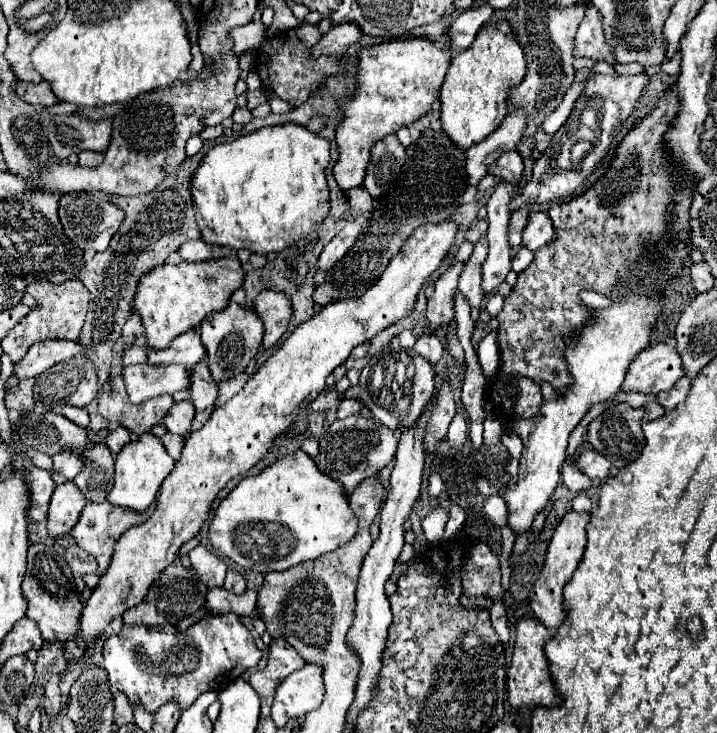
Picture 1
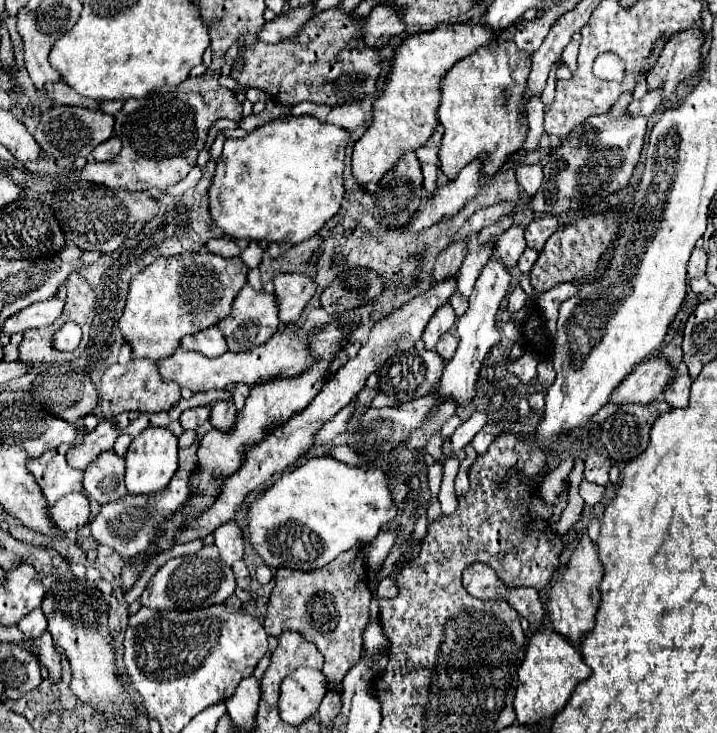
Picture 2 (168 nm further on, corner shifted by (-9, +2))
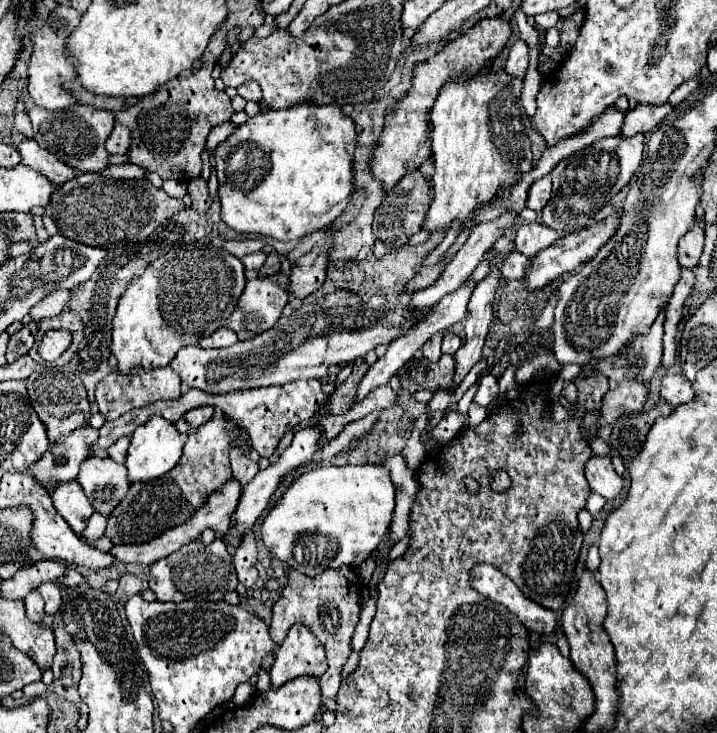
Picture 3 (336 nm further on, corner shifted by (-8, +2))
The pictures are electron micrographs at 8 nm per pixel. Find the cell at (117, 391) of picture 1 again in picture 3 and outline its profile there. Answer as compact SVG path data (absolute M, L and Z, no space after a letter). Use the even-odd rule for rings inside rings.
M170 366L156 368L150 372L138 370L136 374L128 374L128 376L112 372L96 386L96 404L98 404L100 414L106 420L116 420L134 408L142 408L146 404L152 404L158 400L170 400L178 396L180 396L180 376Z

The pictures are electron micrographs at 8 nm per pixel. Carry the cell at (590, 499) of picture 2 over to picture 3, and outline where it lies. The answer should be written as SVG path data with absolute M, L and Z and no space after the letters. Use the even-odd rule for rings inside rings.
M592 492L590 498L588 498L588 502L586 502L586 510L594 516L594 514L598 514L604 508L604 504L606 504L606 500L602 496L598 496L598 494Z

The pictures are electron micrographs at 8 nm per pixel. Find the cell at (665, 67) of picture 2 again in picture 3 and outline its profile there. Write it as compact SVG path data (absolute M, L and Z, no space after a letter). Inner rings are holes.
M638 104L638 108L630 110L626 116L624 116L624 124L622 124L622 130L620 130L620 136L624 138L630 138L630 136L636 136L638 132L646 134L654 128L658 128L664 118L672 112L672 104L664 104L664 106L648 106L648 104Z

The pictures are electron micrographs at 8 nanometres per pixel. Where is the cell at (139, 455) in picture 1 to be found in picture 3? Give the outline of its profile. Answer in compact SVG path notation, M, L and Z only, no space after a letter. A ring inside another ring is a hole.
M152 416L146 424L138 426L130 438L130 448L128 448L128 458L126 458L130 482L154 480L170 472L182 456L182 446L184 446L184 440L180 432L176 430L176 426L162 416Z

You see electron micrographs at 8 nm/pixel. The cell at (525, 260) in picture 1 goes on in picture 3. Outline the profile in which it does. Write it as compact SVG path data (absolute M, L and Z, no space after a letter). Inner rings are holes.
M512 252L500 266L500 272L502 272L502 278L506 280L520 280L524 274L526 274L526 266L528 266L528 258L520 252Z

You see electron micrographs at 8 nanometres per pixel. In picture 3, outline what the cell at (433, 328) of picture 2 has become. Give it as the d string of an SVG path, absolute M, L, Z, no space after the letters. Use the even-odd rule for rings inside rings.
M430 338L430 340L424 344L424 348L422 348L422 356L428 358L428 360L432 360L432 362L436 362L436 360L442 356L440 342L442 342L442 338Z

